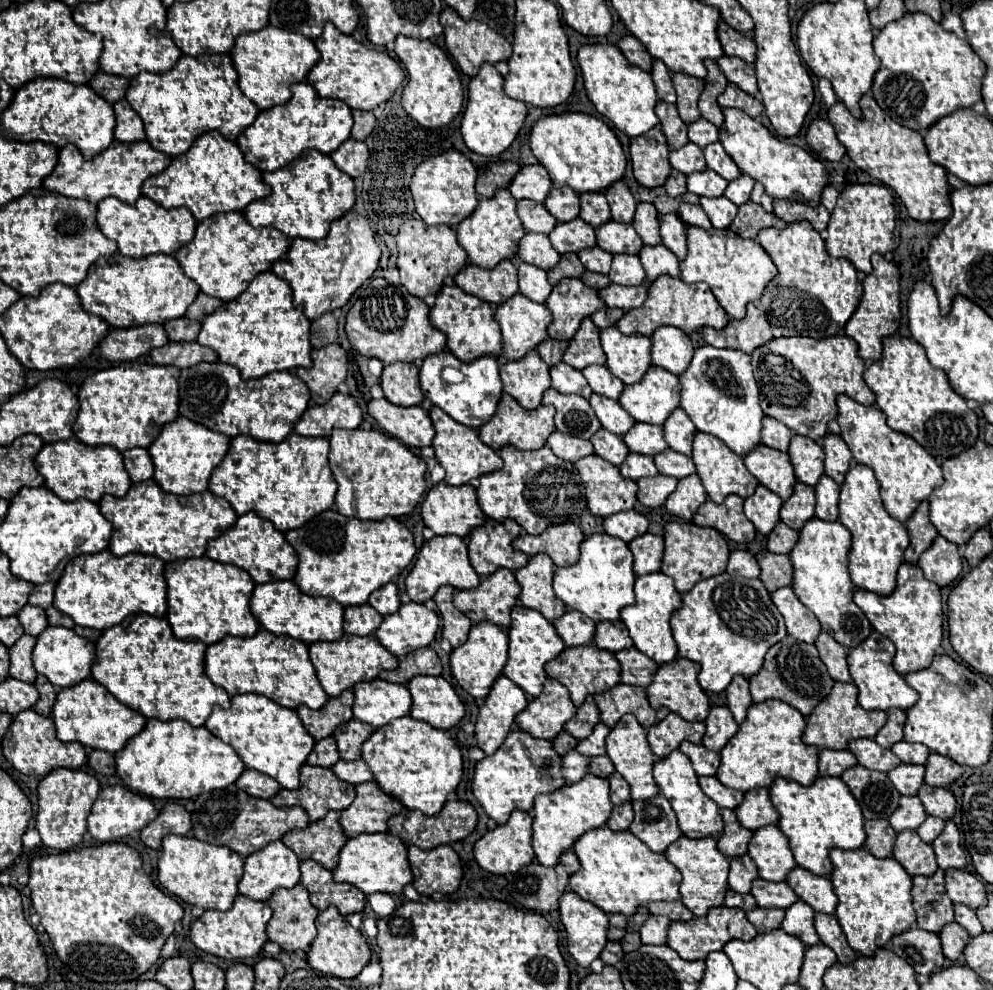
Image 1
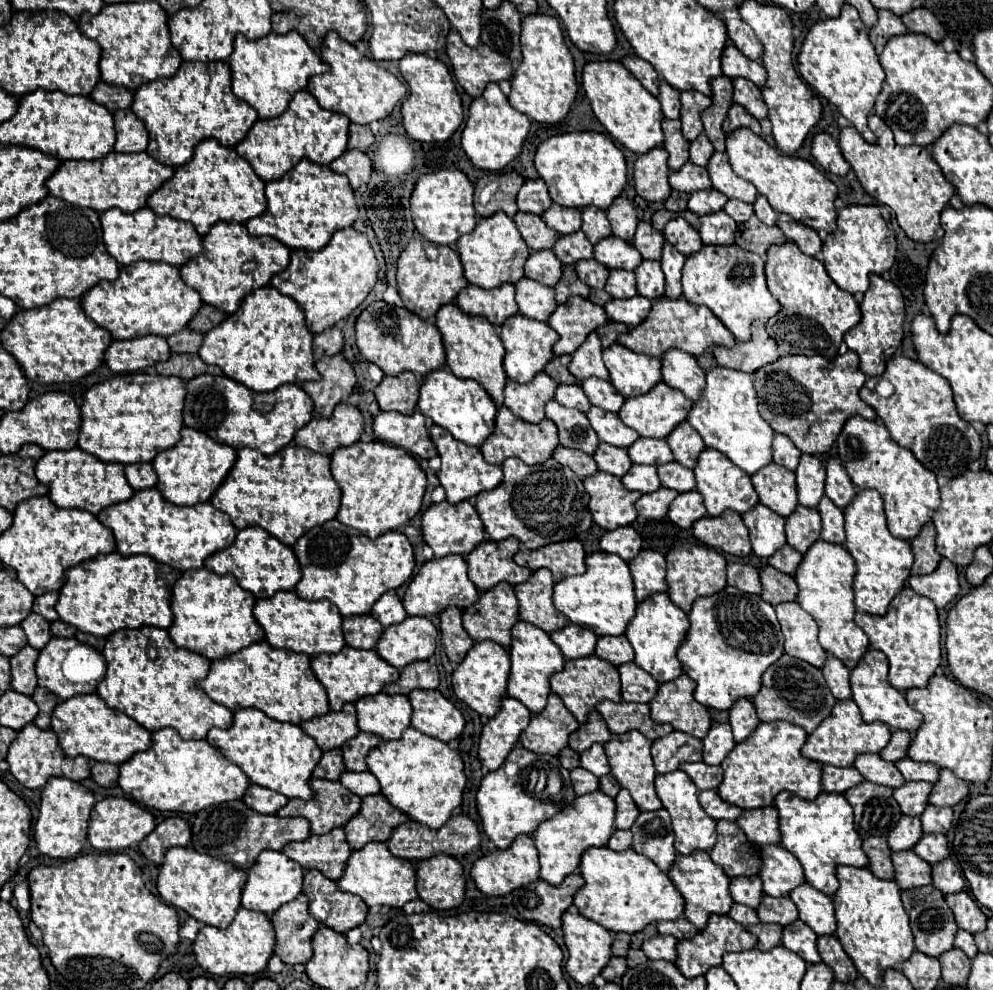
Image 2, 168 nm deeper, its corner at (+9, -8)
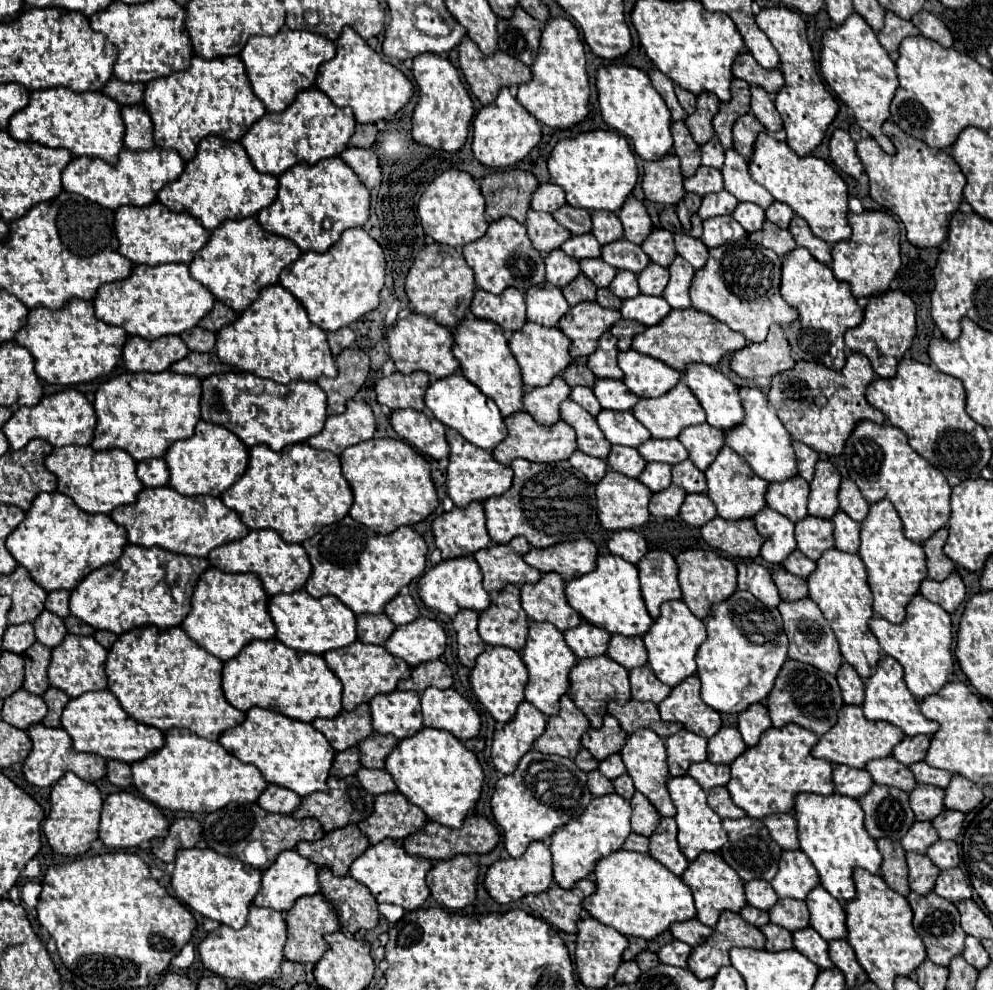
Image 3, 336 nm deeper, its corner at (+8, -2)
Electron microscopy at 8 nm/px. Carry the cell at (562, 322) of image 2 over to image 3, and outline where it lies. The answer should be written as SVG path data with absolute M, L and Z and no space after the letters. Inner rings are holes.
M597 301L571 307L559 321L559 329L571 339L569 355L587 357L589 353L593 353L597 347L597 339L619 319L619 311L605 309Z

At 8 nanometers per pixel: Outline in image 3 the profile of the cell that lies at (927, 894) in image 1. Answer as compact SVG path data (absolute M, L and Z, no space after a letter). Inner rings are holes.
M911 891L907 895L907 901L913 909L913 927L927 947L927 959L931 959L937 965L947 967L949 961L963 951L963 941L965 941L965 933L959 925L957 907L953 903L947 903L947 899L939 899L939 895L935 895L935 891L931 891L927 895L919 895L919 893Z

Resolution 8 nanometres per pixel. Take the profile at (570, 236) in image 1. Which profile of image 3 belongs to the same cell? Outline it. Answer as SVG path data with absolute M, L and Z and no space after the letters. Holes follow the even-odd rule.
M585 233L579 237L577 235L569 237L561 249L569 257L575 257L575 259L587 259L587 257L599 257L601 255L601 245L591 233Z

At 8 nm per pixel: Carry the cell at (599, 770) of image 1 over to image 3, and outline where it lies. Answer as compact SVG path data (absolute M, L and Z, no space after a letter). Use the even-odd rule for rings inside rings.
M627 773L621 775L619 779L613 779L611 783L613 783L613 787L615 787L615 793L619 793L621 797L625 797L625 799L631 799L631 797L633 797L635 787L633 787L633 781L631 781L631 777L629 777Z

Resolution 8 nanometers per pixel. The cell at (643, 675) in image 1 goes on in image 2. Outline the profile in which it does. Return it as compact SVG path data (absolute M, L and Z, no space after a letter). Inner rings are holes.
M634 663L618 667L622 677L622 699L634 703L650 703L658 691L658 681L654 681L644 669Z

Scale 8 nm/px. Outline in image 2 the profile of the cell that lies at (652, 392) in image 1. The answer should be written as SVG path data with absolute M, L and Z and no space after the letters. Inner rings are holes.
M666 383L654 387L646 397L626 399L618 417L638 431L640 437L668 437L676 425L686 421L692 401Z

